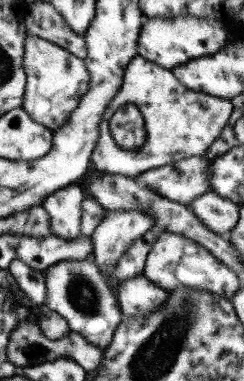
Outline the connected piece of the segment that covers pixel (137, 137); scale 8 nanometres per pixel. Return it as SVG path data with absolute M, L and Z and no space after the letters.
M132 104L119 108L109 119L109 130L116 145L136 151L145 143L145 123L141 111Z

